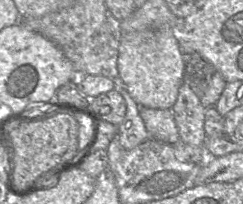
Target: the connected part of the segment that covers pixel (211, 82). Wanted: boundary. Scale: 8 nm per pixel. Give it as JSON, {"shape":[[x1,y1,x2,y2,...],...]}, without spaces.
{"shape":[[197,53,185,56,183,83,190,86,204,108,214,107,227,84,216,68]]}

